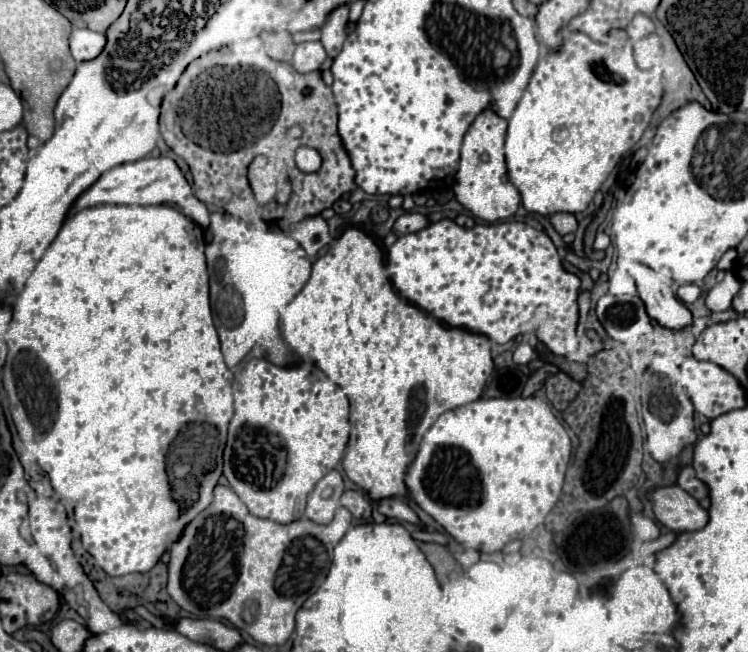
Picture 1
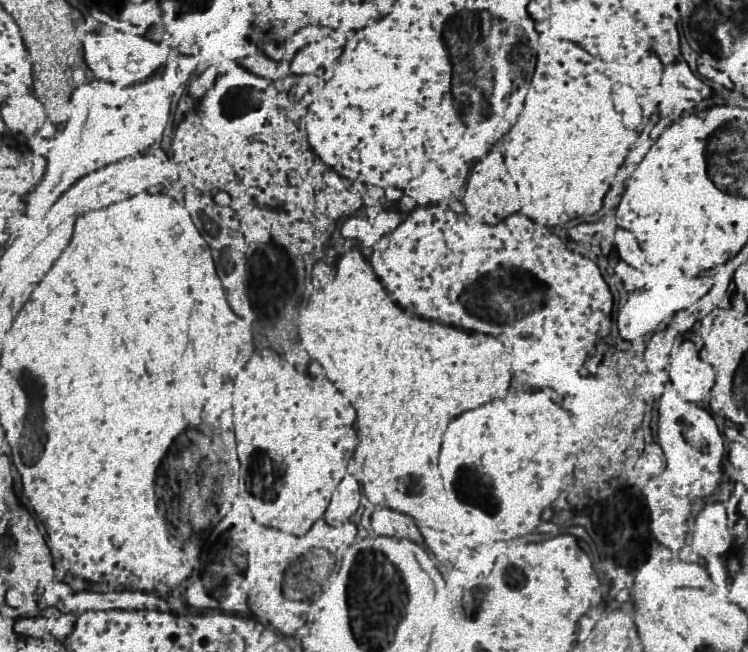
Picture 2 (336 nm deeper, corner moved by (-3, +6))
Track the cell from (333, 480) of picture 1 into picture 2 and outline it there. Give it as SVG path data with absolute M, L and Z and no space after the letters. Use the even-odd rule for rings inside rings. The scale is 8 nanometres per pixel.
M345 475L335 491L333 491L333 497L323 513L323 519L329 523L329 525L341 525L345 523L359 507L359 501L361 501L361 487L359 487L359 481L355 479L355 475Z

